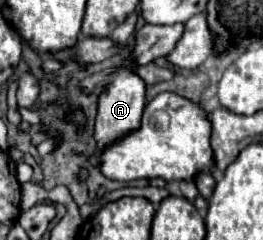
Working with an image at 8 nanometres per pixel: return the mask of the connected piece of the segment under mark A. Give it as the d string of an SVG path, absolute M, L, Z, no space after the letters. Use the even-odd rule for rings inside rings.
M117 71L113 73L113 83L99 97L99 111L97 111L97 121L95 121L95 149L101 151L105 143L113 143L113 139L121 139L121 135L129 135L129 131L137 131L141 127L141 115L145 109L145 83L137 77L137 73L125 73Z

